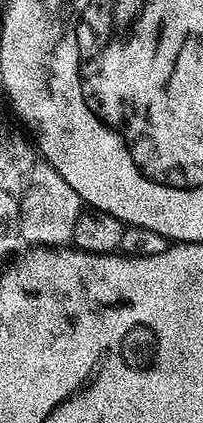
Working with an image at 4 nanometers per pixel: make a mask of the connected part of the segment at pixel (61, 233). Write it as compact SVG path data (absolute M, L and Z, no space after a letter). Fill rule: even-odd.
M35 162L32 170L28 174L26 189L22 195L22 205L20 206L20 237L27 240L27 245L39 248L61 248L69 245L74 238L76 230L76 218L80 218L84 211L84 202L60 178L58 171L45 162Z

